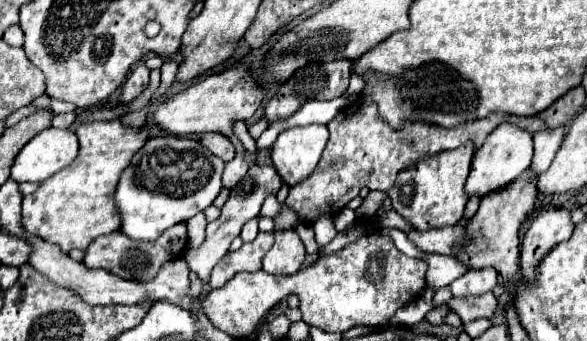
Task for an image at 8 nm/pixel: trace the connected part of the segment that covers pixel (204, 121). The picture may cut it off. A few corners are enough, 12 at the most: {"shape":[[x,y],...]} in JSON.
{"shape":[[248,68],[224,70],[160,102],[154,124],[172,136],[220,132],[245,148],[234,120],[264,92]]}

